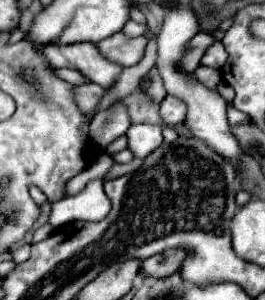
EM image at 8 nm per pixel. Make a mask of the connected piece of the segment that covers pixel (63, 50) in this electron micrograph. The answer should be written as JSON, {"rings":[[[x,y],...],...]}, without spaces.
{"rings":[[[88,42],[70,44],[70,46],[48,44],[42,46],[42,50],[52,68],[78,70],[80,74],[84,74],[88,80],[96,82],[102,88],[110,88],[122,72],[122,66],[106,60],[96,44],[88,44]]]}

